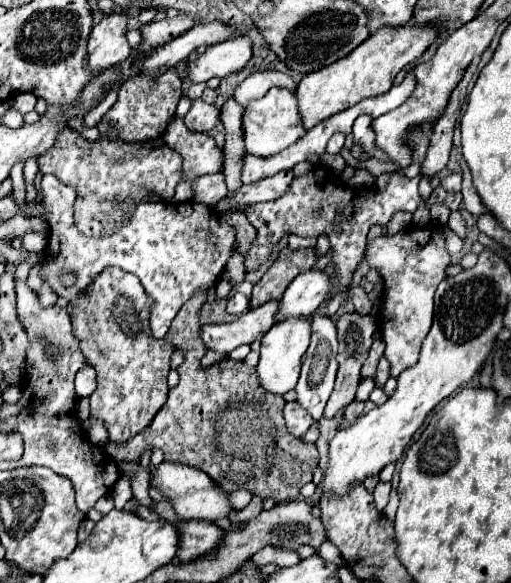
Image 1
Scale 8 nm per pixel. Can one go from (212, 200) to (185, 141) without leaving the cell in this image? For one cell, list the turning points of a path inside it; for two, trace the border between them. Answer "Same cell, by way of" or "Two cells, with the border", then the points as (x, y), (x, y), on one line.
Two cells, with the border (194, 198), (193, 184), (195, 184), (195, 181), (200, 176), (219, 173), (221, 171)

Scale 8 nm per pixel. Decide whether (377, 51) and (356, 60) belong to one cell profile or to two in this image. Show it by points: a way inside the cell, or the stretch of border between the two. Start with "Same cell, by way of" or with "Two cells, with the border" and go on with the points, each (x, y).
Same cell, by way of (360, 54)

